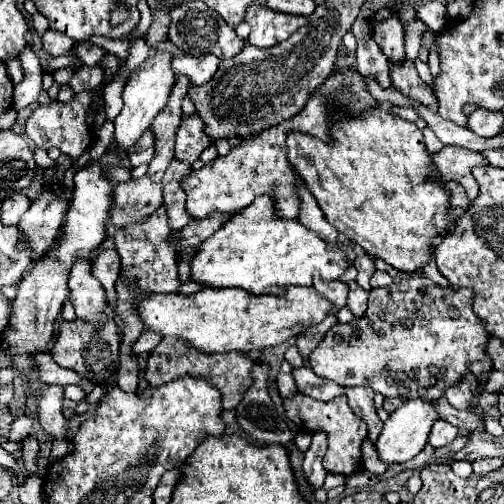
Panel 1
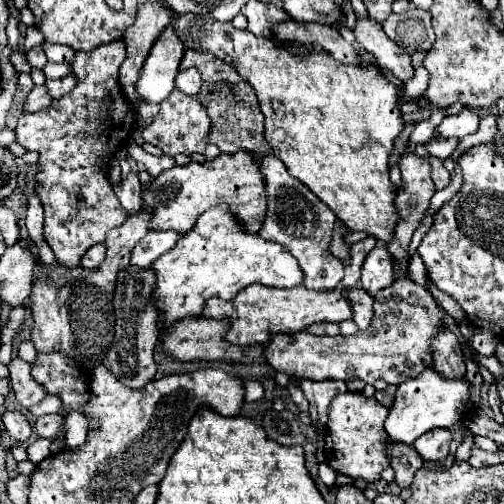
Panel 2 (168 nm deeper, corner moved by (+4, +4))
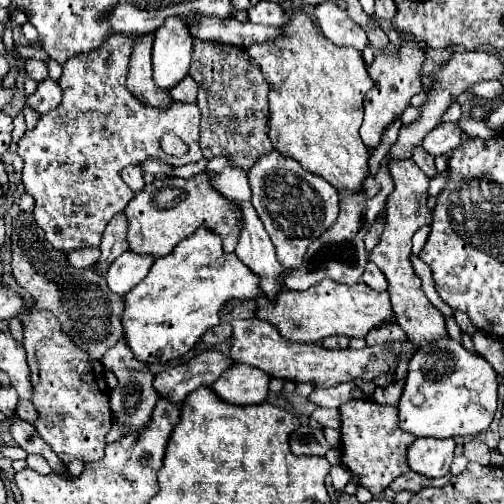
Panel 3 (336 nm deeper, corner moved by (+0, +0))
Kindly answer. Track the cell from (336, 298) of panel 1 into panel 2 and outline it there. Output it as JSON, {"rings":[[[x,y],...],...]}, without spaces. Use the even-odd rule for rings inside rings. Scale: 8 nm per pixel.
{"rings":[[[274,155],[262,157],[262,171],[264,177],[268,177],[268,219],[264,221],[260,235],[284,243],[284,247],[292,251],[306,275],[304,287],[310,291],[334,291],[344,279],[342,261],[330,253],[336,217],[324,207],[324,203],[320,203],[320,199],[316,199],[316,195],[312,195],[312,191],[308,191],[308,187],[304,187],[304,183],[292,177],[284,163]]]}

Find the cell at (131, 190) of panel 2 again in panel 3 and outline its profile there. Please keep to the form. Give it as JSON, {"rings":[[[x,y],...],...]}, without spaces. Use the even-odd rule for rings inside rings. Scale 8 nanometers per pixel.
{"rings":[[[124,213],[110,219],[110,223],[102,235],[100,259],[94,265],[94,271],[98,275],[106,275],[108,267],[116,261],[116,257],[120,257],[126,251],[126,247],[124,247],[124,233],[126,231],[128,231],[128,221],[124,219]]]}

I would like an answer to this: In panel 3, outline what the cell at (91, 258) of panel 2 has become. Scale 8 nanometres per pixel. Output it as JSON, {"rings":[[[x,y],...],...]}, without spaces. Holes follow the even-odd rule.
{"rings":[[[72,249],[68,251],[68,263],[76,269],[84,269],[84,267],[92,267],[92,263],[96,263],[96,259],[100,257],[100,249]]]}

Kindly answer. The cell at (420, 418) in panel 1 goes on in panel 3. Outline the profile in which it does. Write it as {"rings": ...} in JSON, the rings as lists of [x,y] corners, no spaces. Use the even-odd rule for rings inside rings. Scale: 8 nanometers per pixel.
{"rings":[[[444,337],[434,343],[424,343],[412,355],[404,393],[400,399],[400,427],[416,437],[476,437],[486,431],[494,419],[498,407],[498,373],[496,369],[476,353],[464,349],[456,339]]]}

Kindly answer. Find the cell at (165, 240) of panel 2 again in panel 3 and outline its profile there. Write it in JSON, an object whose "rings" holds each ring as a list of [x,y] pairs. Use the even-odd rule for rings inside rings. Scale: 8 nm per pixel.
{"rings":[[[126,251],[112,263],[112,269],[108,269],[106,283],[108,289],[116,295],[128,293],[132,287],[136,287],[150,271],[154,259],[148,259],[144,255],[132,255],[132,251]]]}

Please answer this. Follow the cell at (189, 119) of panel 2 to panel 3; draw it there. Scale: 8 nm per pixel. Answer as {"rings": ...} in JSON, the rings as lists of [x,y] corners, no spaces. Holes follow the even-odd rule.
{"rings":[[[112,35],[108,37],[102,47],[90,53],[80,53],[68,59],[62,67],[62,75],[58,85],[64,91],[62,103],[52,109],[48,115],[38,119],[38,125],[32,131],[26,131],[24,137],[18,141],[18,155],[24,161],[22,169],[22,185],[34,197],[34,219],[44,229],[46,239],[60,251],[72,251],[76,247],[99,247],[102,231],[108,221],[120,213],[126,203],[134,197],[128,185],[122,181],[120,171],[130,165],[142,165],[148,159],[160,159],[170,165],[186,165],[202,159],[202,151],[198,145],[198,123],[200,123],[200,109],[186,103],[172,103],[168,111],[156,111],[154,107],[144,107],[138,99],[134,99],[126,87],[126,73],[132,49],[136,39],[128,35]],[[164,133],[178,135],[186,145],[188,151],[184,157],[170,157],[160,149],[160,137]]]}

